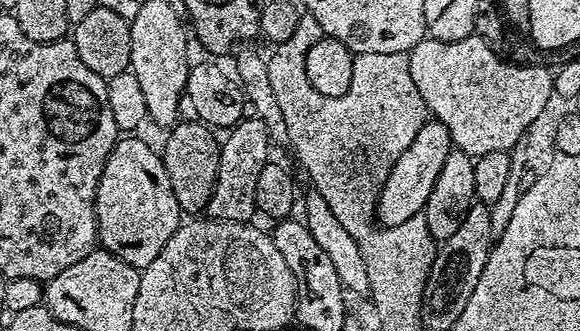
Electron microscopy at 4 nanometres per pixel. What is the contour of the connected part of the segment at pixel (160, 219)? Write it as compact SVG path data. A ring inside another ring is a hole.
M122 137L115 143L94 198L95 219L101 250L112 253L128 265L144 268L156 261L160 249L168 245L168 237L176 233L184 222L184 213L172 193L168 169L164 169L161 154L138 137Z

